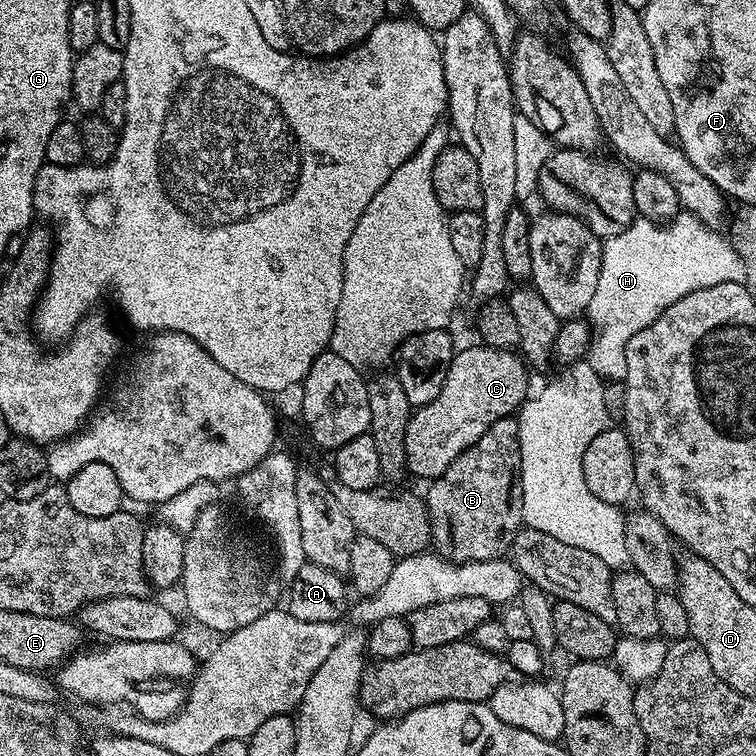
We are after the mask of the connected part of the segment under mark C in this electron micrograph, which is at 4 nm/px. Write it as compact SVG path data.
M483 342L477 345L477 348L461 347L457 351L438 398L424 408L415 409L408 419L404 431L406 469L421 476L424 482L437 480L458 454L474 446L494 422L511 417L529 395L529 369L515 351L489 348Z

